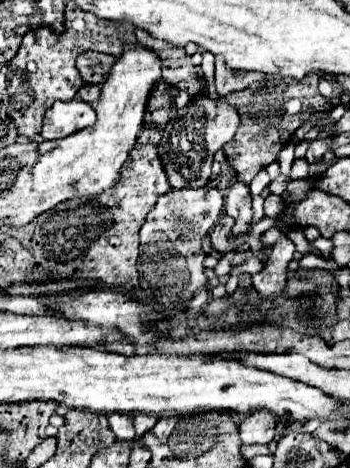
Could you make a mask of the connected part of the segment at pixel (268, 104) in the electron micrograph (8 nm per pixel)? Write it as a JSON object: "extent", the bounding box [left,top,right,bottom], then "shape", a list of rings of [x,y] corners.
{"extent":[223,74,333,184],"shape":[[[309,74],[309,76],[305,76],[305,80],[291,80],[283,90],[281,90],[281,86],[265,88],[265,86],[257,84],[257,86],[251,86],[251,88],[245,88],[241,92],[233,92],[227,96],[227,100],[237,106],[241,124],[239,124],[235,138],[229,144],[225,144],[223,152],[227,156],[229,166],[235,168],[237,176],[245,184],[249,184],[261,168],[265,168],[267,164],[277,160],[281,148],[291,140],[295,130],[315,110],[331,110],[333,108],[333,104],[319,94],[317,82],[319,82],[319,76]]]}

